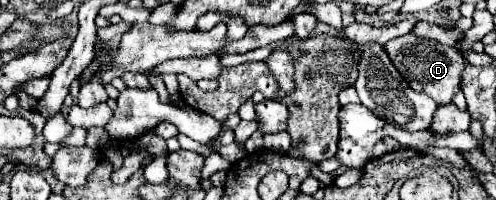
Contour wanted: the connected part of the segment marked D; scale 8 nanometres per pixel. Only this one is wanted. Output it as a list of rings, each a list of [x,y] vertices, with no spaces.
[[[408,33],[402,37],[390,39],[386,43],[386,53],[390,55],[390,61],[400,71],[400,75],[408,81],[408,85],[414,91],[430,95],[436,103],[446,105],[452,101],[454,93],[460,91],[460,75],[462,75],[464,59],[458,49],[444,47],[434,39],[422,39],[422,37],[416,37],[414,33]]]

